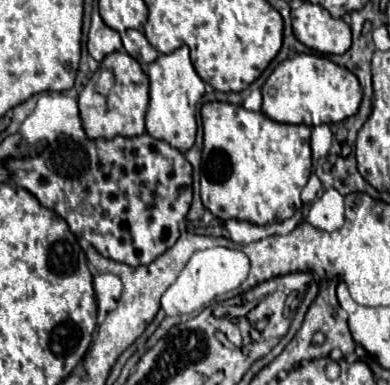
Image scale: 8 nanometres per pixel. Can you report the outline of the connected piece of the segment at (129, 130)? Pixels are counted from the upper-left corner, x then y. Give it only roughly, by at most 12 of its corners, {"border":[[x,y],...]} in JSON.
{"border":[[105,56],[79,94],[91,140],[141,136],[149,79]]}

